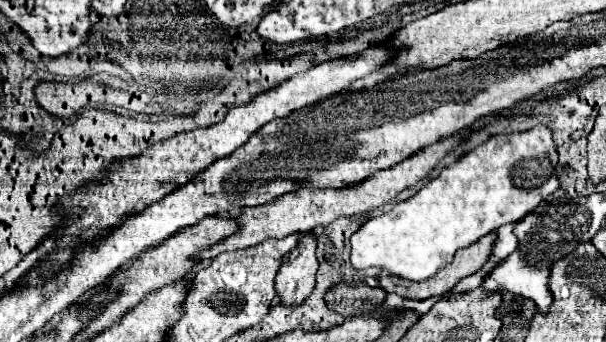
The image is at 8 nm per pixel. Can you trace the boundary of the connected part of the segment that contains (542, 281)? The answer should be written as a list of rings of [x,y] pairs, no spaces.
[[[519,251],[511,253],[511,257],[501,259],[491,273],[481,283],[481,289],[485,293],[517,293],[521,297],[529,297],[535,301],[535,305],[541,311],[547,311],[551,305],[549,289],[547,289],[547,277],[549,267],[537,269],[535,265],[529,265],[523,261],[523,255]]]

